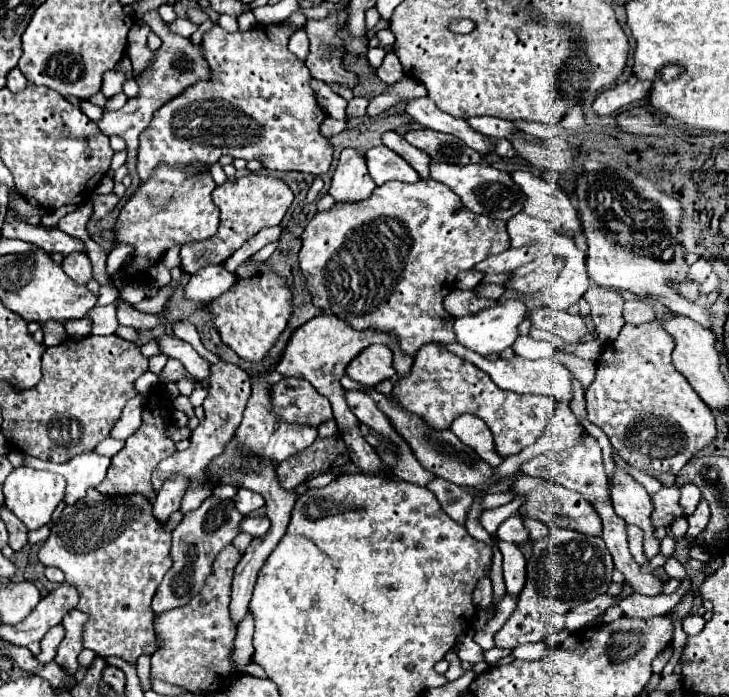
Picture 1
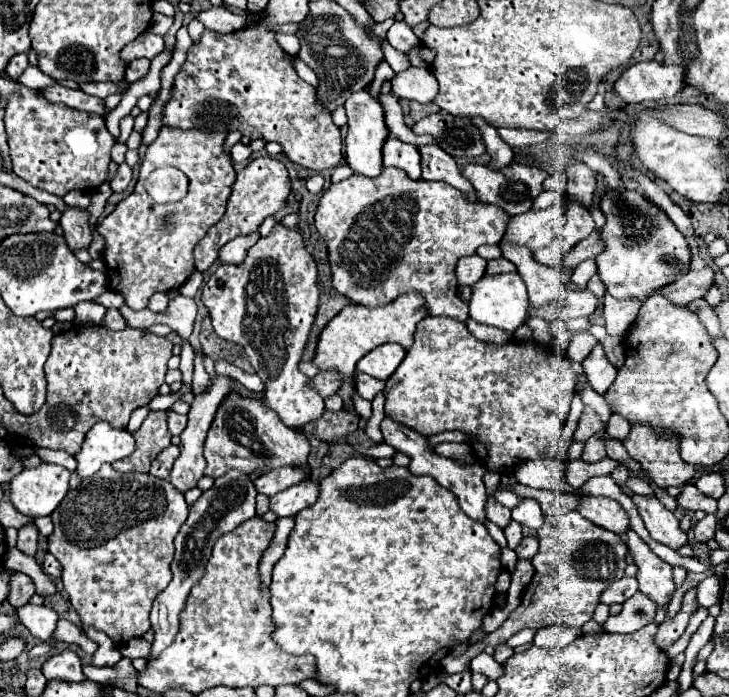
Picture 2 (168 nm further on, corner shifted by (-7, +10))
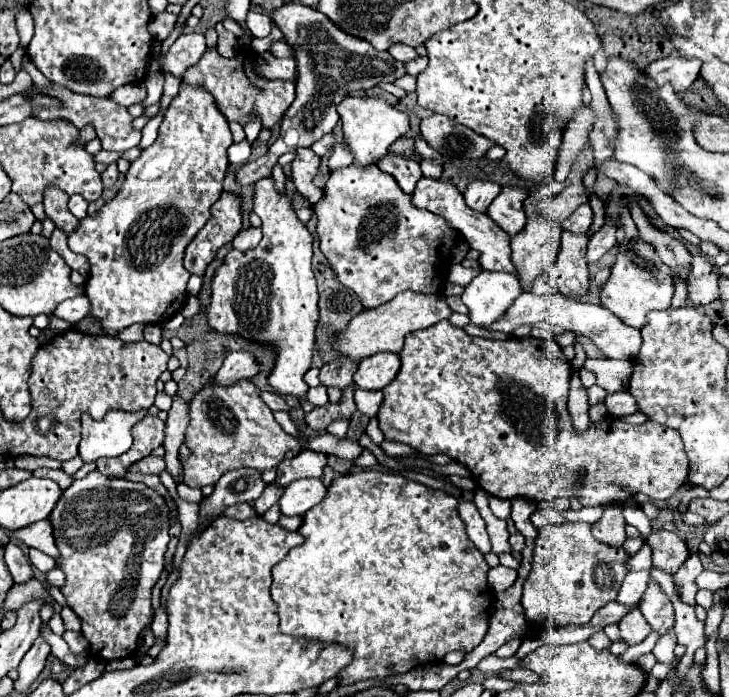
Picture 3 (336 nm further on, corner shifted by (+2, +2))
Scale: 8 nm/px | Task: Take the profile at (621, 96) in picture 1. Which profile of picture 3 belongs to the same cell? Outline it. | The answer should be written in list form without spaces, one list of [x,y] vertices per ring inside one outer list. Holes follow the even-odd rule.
[[[668,56],[648,64],[644,68],[644,74],[660,86],[670,84],[676,94],[684,94],[692,86],[692,82],[698,78],[700,66],[702,62],[696,58],[684,60],[680,56]]]

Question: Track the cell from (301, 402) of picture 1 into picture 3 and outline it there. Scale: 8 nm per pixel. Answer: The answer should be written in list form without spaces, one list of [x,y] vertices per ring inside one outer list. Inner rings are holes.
[[[332,360],[332,362],[326,362],[322,368],[320,368],[320,382],[330,388],[338,388],[338,390],[344,390],[348,388],[348,384],[352,384],[352,376],[358,368],[358,362],[352,362],[352,360]]]

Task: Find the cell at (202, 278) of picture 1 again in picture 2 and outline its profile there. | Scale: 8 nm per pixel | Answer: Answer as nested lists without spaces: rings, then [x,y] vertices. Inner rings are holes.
[[[253,232],[253,234],[247,234],[247,236],[237,236],[235,240],[227,242],[221,252],[219,252],[219,260],[225,264],[225,262],[243,262],[245,256],[247,256],[247,250],[261,238],[259,232]]]

